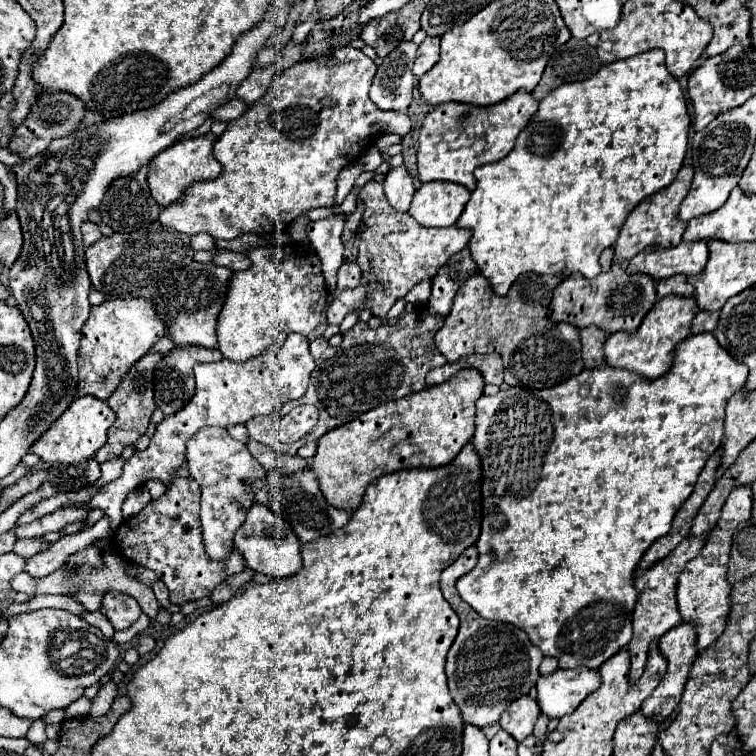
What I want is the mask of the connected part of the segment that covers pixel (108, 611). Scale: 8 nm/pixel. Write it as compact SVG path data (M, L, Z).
M111 591L103 599L101 613L111 621L115 631L123 631L123 629L129 629L137 621L141 607L135 603L133 597L119 591Z

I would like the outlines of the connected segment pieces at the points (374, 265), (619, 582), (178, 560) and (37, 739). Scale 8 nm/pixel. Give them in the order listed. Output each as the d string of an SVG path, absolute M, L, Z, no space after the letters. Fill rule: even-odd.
M369 181L359 193L365 211L359 221L359 255L357 263L361 267L361 285L353 289L343 289L341 295L327 307L327 323L339 325L343 317L351 311L369 309L373 317L385 319L387 311L393 307L397 297L405 297L411 287L423 279L433 279L441 265L467 247L471 231L459 227L421 227L409 213L395 211L383 195L383 185L379 181Z
M699 333L691 335L685 341L681 341L675 347L675 357L671 369L649 381L639 375L627 373L625 369L583 369L577 377L571 377L569 381L563 381L561 385L549 387L549 389L521 389L521 387L509 387L507 391L499 391L493 397L483 395L477 401L477 421L475 421L475 453L481 461L481 535L477 539L479 549L479 561L473 571L465 573L457 581L457 591L463 601L467 601L481 617L495 619L503 623L511 623L515 627L521 627L533 645L537 645L543 655L557 657L559 667L575 669L575 667L589 667L597 669L603 665L609 657L613 657L617 651L621 651L631 641L631 611L637 601L637 591L633 587L633 571L645 553L645 549L659 537L667 535L671 529L671 519L681 507L681 503L691 495L693 485L697 481L697 475L701 473L705 461L709 455L721 445L723 437L723 419L725 419L725 405L727 401L745 385L747 379L747 367L743 363L737 363L713 337L713 333ZM525 463L537 463L539 469L533 469L533 475L529 471L519 471L519 467Z
M177 477L169 489L155 501L151 501L141 513L123 521L123 525L111 533L111 549L129 561L137 561L147 569L153 569L157 577L167 585L169 597L175 605L185 601L209 597L211 591L235 573L245 569L243 557L233 549L225 561L211 561L203 549L201 523L199 523L199 495L201 489L191 477Z
M41 719L33 721L26 738L33 744L43 744L45 742L45 723Z

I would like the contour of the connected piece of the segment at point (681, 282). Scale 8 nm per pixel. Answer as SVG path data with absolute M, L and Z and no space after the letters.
M673 275L667 279L661 279L657 283L657 297L663 299L667 295L679 295L679 297L691 297L693 295L693 285L687 283L685 275Z

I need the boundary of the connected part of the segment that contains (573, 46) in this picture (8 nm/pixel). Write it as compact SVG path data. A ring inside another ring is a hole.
M571 37L561 49L557 49L557 53L553 53L539 85L531 95L541 101L555 87L571 81L583 81L597 73L599 67L601 61L595 53L595 47L591 47L587 41Z

